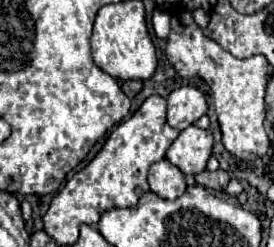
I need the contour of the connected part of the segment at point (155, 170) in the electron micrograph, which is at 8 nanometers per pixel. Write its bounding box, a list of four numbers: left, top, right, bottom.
[148,160,186,200]

